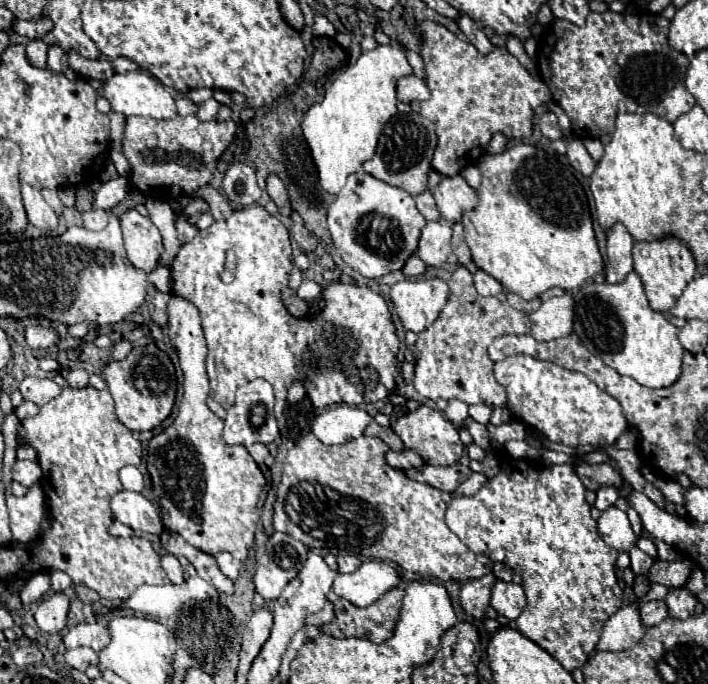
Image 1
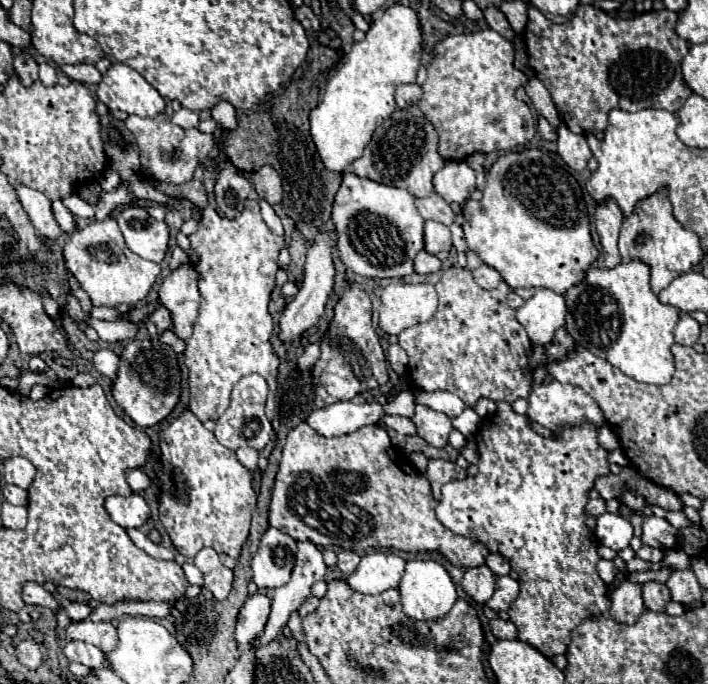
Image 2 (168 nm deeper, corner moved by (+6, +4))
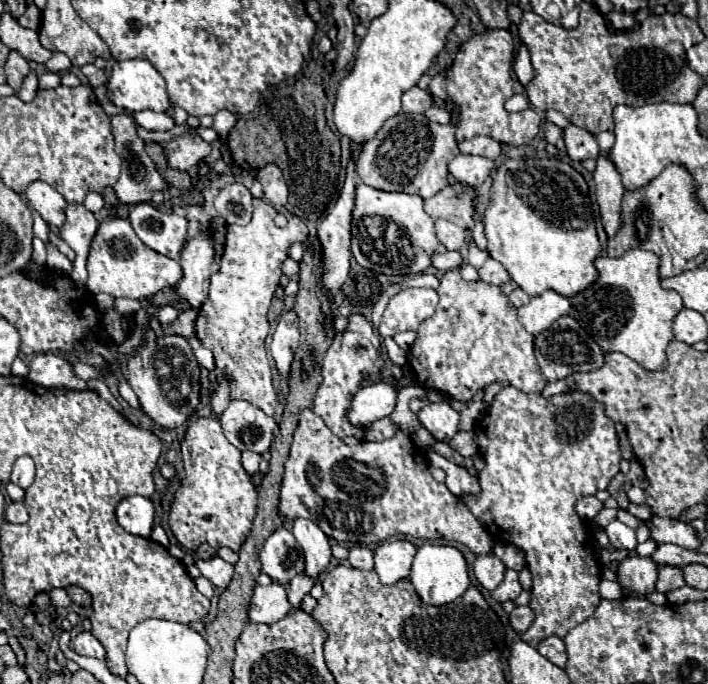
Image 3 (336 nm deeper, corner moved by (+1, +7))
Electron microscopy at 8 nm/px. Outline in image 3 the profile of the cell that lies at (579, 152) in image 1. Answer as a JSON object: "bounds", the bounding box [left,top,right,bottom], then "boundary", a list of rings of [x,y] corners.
{"bounds":[565,125,599,161],"boundary":[[[567,125],[565,127],[565,147],[567,153],[573,161],[583,161],[583,159],[597,159],[599,155],[599,145],[593,133],[589,133],[587,129],[581,129],[577,125]]]}

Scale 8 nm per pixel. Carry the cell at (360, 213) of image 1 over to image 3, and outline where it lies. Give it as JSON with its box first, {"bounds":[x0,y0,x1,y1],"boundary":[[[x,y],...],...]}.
{"bounds":[351,183,439,275],"boundary":[[[359,183],[351,225],[351,253],[361,267],[383,275],[417,275],[431,267],[431,257],[435,255],[439,241],[433,219],[425,213],[419,195],[385,193]]]}

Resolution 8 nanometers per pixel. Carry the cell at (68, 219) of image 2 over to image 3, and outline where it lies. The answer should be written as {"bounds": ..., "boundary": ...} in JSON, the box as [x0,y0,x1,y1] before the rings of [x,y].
{"bounds":[59,203,99,285],"boundary":[[[71,203],[67,207],[67,219],[65,219],[65,225],[59,229],[59,237],[77,253],[73,271],[69,275],[77,285],[85,285],[87,281],[85,265],[87,265],[91,239],[95,237],[97,227],[99,227],[99,221],[83,205]]]}

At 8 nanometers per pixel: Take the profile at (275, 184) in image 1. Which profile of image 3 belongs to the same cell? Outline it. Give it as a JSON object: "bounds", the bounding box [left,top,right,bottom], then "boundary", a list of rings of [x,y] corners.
{"bounds":[257,165,287,205],"boundary":[[[267,165],[257,171],[257,179],[263,185],[265,199],[269,199],[273,205],[285,205],[287,203],[287,183],[283,179],[283,173],[277,165]]]}

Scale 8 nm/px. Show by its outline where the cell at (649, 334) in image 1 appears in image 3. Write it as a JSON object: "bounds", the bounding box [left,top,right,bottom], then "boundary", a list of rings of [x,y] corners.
{"bounds":[571,249,683,371],"boundary":[[[631,249],[625,251],[621,257],[597,257],[595,267],[599,271],[599,277],[595,283],[591,283],[585,291],[571,297],[573,315],[579,319],[579,323],[585,327],[587,333],[599,343],[603,351],[619,351],[639,365],[643,365],[649,371],[663,369],[665,365],[665,349],[669,341],[673,339],[673,317],[683,309],[683,301],[677,291],[667,291],[659,285],[659,257],[651,251],[643,249]]]}

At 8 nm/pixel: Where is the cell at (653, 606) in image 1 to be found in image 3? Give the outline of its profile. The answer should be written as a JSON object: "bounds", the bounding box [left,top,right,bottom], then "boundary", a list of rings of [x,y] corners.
{"bounds":[657,565,685,593],"boundary":[[[661,565],[659,567],[659,579],[657,579],[657,591],[667,593],[673,591],[677,587],[683,587],[685,579],[683,579],[683,571],[679,567],[673,565]]]}

